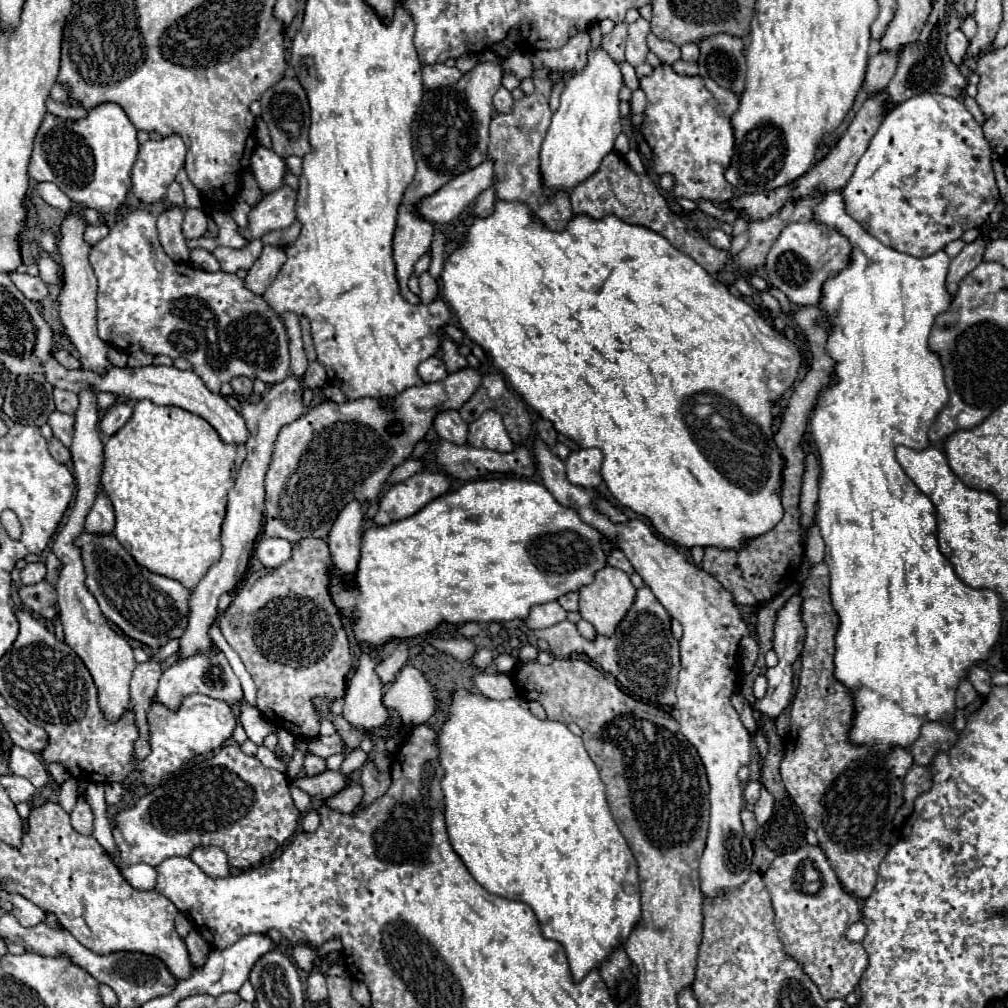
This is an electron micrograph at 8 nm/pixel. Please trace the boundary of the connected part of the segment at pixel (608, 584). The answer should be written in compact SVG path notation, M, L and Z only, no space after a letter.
M607 564L595 572L595 580L591 584L579 588L579 614L581 618L589 620L595 626L597 634L609 636L609 632L613 632L613 628L631 608L633 600L635 600L635 586L631 584L629 574Z

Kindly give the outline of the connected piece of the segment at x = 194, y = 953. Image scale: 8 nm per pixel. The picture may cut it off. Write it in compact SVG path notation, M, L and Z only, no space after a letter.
M191 930L191 932L187 934L185 944L187 944L189 952L191 952L191 962L193 962L197 968L201 968L203 962L205 962L205 956L207 956L209 950L211 950L211 946L203 940L203 936L201 936L197 930Z

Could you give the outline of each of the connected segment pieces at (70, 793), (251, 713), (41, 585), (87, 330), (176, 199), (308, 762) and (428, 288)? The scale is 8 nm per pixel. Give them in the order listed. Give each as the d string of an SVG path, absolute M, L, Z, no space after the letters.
M69 776L63 784L61 784L61 792L59 792L59 804L65 808L65 812L71 812L73 806L77 804L77 780L73 776Z
M241 700L239 712L241 712L241 714L239 714L241 726L245 728L249 740L253 740L257 746L263 744L263 740L265 740L267 734L271 734L271 732L277 730L277 728L257 710L257 706L251 706L247 700Z
M41 580L33 586L21 586L19 596L27 608L31 608L33 614L53 622L59 614L57 606L57 592L55 586L51 586L47 580Z
M73 202L71 210L67 212L67 216L61 222L61 238L59 238L59 264L63 270L63 284L61 284L61 292L59 292L59 318L61 324L65 328L65 334L69 336L69 340L73 342L73 346L79 350L81 354L81 366L87 370L97 370L97 372L105 372L105 368L109 366L109 360L105 358L107 352L107 344L101 342L101 338L97 336L97 324L95 324L95 296L97 296L97 278L93 274L93 268L89 264L89 252L91 252L91 244L85 242L85 220L83 220L83 206Z
M173 182L167 190L167 196L165 196L171 204L175 206L183 206L183 190L181 190L181 184L179 182Z
M307 754L305 756L305 772L309 774L309 776L315 776L317 772L323 772L327 766L325 766L325 760L323 758L319 758L319 756L315 756L315 754Z
M423 272L419 276L419 286L421 286L421 302L423 304L429 304L429 302L433 302L437 298L439 284L437 284L437 280L429 272Z

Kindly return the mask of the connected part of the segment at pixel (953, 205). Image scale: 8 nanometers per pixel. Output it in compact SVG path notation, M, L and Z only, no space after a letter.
M913 96L893 108L881 122L867 152L861 156L851 180L841 190L847 214L871 236L909 256L931 256L969 228L981 228L995 210L995 174L991 148L981 126L963 102L949 96Z

